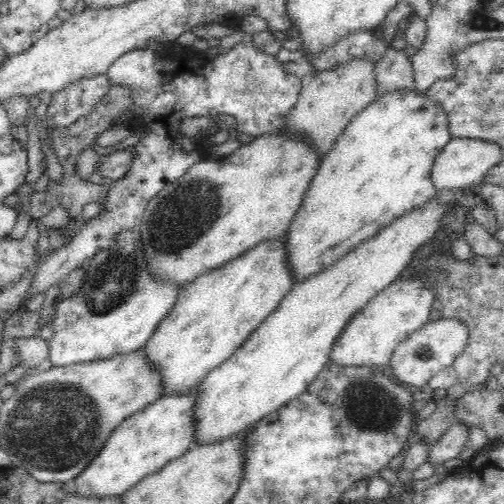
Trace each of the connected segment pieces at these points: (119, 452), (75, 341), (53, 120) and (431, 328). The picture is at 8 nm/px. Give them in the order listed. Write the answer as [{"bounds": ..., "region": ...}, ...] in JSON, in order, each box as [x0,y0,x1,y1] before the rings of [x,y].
[{"bounds":[73,389,195,497],"region":[[[195,389],[185,393],[162,395],[143,410],[123,420],[107,438],[99,452],[73,479],[73,492],[80,497],[122,496],[145,476],[158,472],[171,460],[182,456],[194,443]]]},{"bounds":[46,229,180,368],"region":[[[136,229],[119,232],[112,246],[97,252],[96,256],[87,262],[85,268],[83,284],[76,295],[57,300],[54,304],[55,312],[51,317],[54,331],[49,342],[49,352],[46,354],[46,359],[51,363],[50,367],[58,368],[93,360],[106,360],[142,349],[159,326],[160,320],[174,307],[180,292],[176,284],[157,282],[151,276],[142,255],[142,245]]]},{"bounds":[47,74,110,128],"region":[[[107,74],[70,83],[64,90],[53,94],[47,110],[47,120],[53,128],[64,128],[88,114],[96,102],[110,90]]]},{"bounds":[388,319,468,390],"region":[[[438,319],[427,323],[420,330],[415,331],[407,340],[401,342],[394,348],[388,362],[388,372],[398,383],[412,389],[418,390],[429,380],[436,376],[443,368],[450,366],[460,352],[464,350],[468,341],[468,330],[460,320]]]}]

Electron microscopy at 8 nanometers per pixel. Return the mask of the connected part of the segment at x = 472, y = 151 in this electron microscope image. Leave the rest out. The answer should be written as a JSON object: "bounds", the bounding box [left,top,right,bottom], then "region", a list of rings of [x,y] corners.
{"bounds":[430,138,502,191],"region":[[[451,138],[434,158],[430,179],[437,191],[466,188],[475,182],[481,183],[484,174],[494,164],[498,164],[500,158],[502,158],[502,153],[496,143],[486,143],[480,139]]]}

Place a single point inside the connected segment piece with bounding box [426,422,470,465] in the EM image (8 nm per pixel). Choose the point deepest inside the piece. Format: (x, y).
(448, 446)

